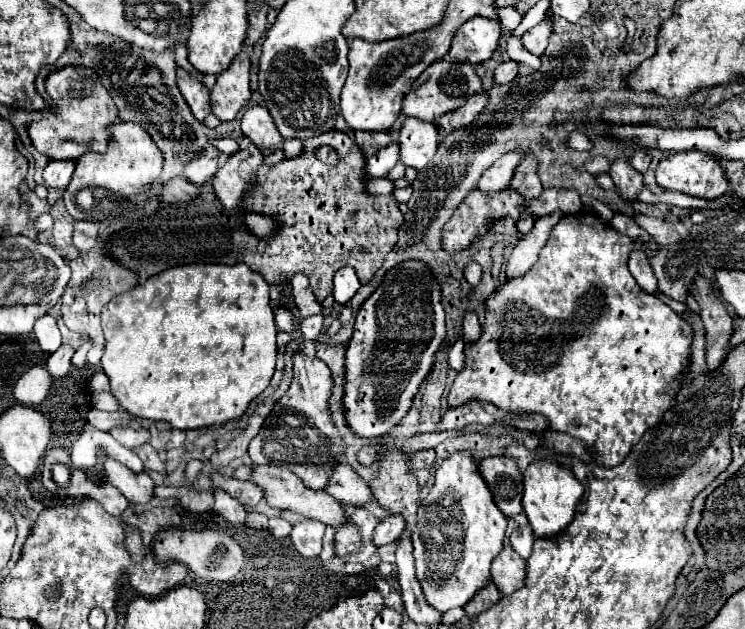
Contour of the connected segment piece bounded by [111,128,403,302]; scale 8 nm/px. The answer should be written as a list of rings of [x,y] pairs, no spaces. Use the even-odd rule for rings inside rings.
[[[335,128],[331,132],[321,132],[313,138],[303,140],[301,156],[283,160],[271,168],[263,164],[257,170],[257,186],[245,196],[245,208],[273,214],[283,222],[283,228],[275,238],[265,242],[261,238],[251,236],[247,228],[243,228],[243,222],[239,218],[235,220],[229,212],[223,210],[209,182],[201,186],[201,194],[191,204],[169,204],[157,214],[143,216],[143,218],[123,216],[123,224],[119,224],[117,234],[113,236],[111,254],[113,258],[121,260],[127,268],[139,272],[143,278],[159,274],[171,266],[197,264],[197,262],[205,262],[205,264],[215,262],[215,264],[229,264],[229,266],[237,262],[245,262],[251,270],[263,274],[263,278],[269,284],[279,284],[283,280],[289,280],[295,272],[303,272],[311,280],[315,298],[323,302],[323,298],[333,290],[333,274],[343,266],[353,266],[357,270],[359,280],[369,282],[371,276],[381,268],[385,256],[397,244],[397,230],[403,224],[403,214],[393,194],[377,196],[367,192],[367,180],[363,168],[365,168],[365,156],[361,154],[351,134]],[[321,144],[329,144],[337,152],[339,162],[335,166],[327,166],[315,158],[315,148]]]

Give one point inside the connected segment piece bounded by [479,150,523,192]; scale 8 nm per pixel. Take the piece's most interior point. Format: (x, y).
(498, 176)

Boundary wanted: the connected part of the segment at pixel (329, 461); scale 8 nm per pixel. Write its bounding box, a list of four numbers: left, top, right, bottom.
[249,350,345,488]

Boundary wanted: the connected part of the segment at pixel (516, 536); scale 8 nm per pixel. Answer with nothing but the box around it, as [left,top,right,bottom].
[511,526,535,560]

